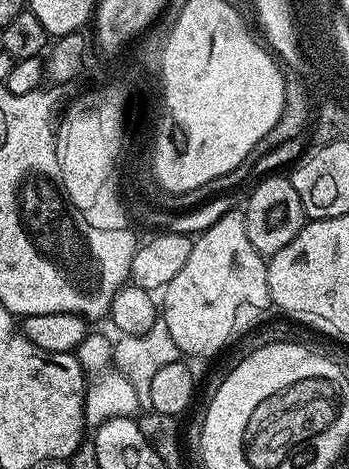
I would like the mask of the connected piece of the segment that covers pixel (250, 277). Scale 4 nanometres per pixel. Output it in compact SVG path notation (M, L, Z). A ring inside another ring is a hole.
M230 211L224 217L211 221L205 228L208 229L200 237L197 235L193 239L190 258L186 258L186 266L182 266L182 270L178 270L178 274L174 274L174 278L163 289L162 317L168 332L174 338L181 353L189 352L192 356L212 356L220 351L223 353L233 343L234 339L228 335L228 332L232 332L232 312L236 312L236 304L250 302L256 314L262 314L270 308L268 265L265 257L254 250L246 234L243 211Z

